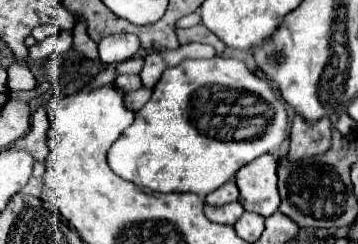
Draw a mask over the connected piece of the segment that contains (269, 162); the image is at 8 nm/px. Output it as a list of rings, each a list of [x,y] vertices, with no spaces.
[[[261,155],[235,175],[239,187],[239,203],[245,211],[271,217],[279,207],[277,193],[277,161],[273,155]]]

